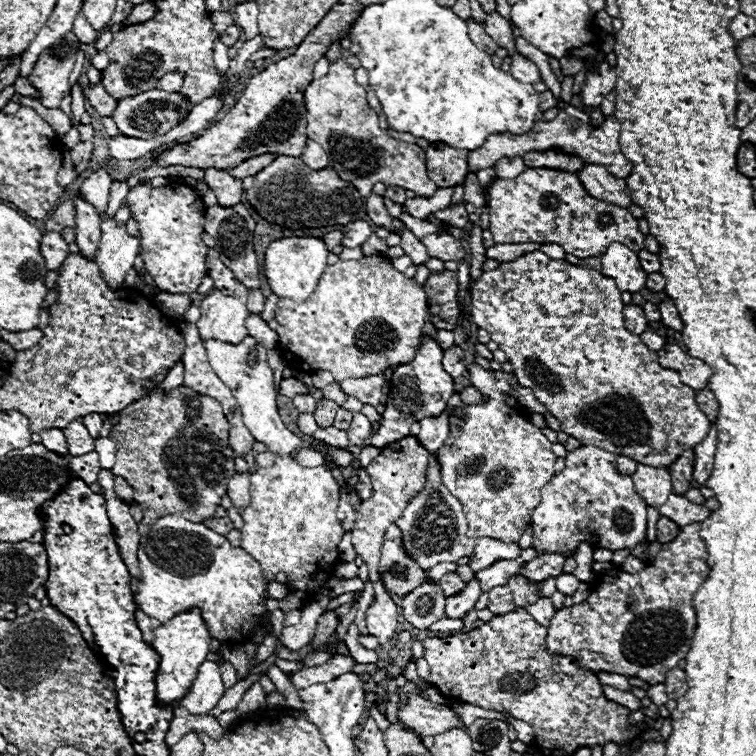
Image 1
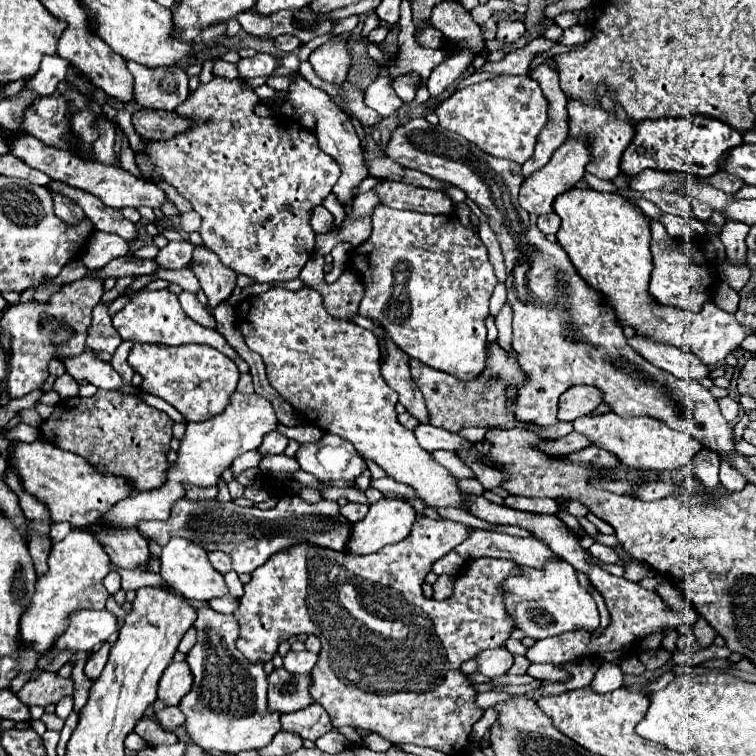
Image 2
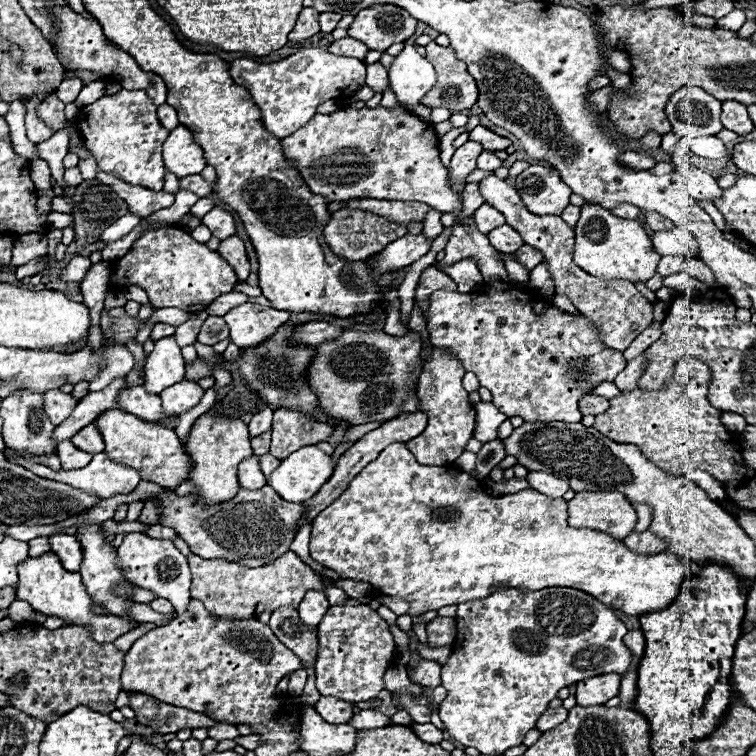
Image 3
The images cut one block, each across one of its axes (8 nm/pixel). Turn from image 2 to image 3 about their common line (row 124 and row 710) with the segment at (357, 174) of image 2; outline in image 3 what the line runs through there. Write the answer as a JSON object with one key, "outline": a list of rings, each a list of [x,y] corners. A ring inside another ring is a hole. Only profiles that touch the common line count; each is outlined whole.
{"outline":[[[320,698],[314,708],[326,722],[348,722],[354,716],[354,704],[340,698]]]}

